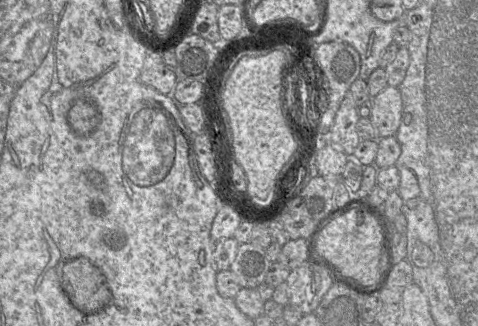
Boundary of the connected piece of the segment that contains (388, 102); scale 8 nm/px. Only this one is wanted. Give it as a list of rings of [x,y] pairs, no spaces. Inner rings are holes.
[[[387,86],[372,98],[371,121],[379,138],[395,136],[401,123],[402,97],[399,87]]]

